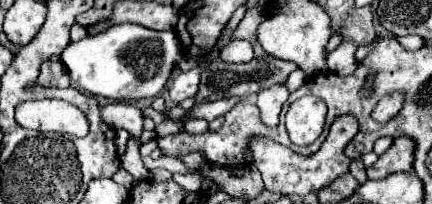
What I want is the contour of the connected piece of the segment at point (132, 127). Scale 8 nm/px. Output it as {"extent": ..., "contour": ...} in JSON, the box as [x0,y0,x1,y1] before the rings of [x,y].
{"extent":[101,102,143,136],"contour":[[[113,102],[101,108],[101,118],[113,128],[125,128],[129,134],[141,136],[143,130],[143,112],[125,103]]]}

